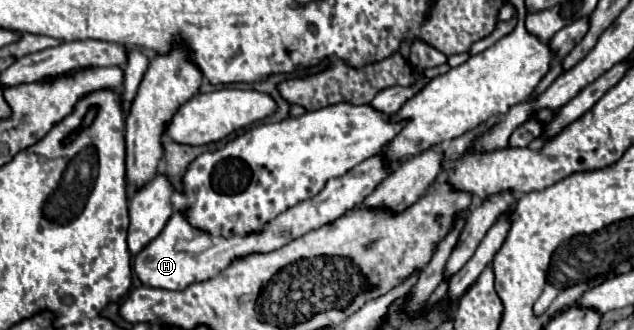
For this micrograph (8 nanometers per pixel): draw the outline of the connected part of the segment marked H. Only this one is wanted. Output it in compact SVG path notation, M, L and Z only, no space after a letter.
M378 153L378 155L358 163L346 175L342 175L338 179L330 179L326 183L326 187L318 195L314 195L314 197L310 197L310 199L306 199L306 201L286 209L274 221L264 223L260 231L238 233L238 235L228 237L228 239L226 237L212 239L214 245L210 249L202 251L200 255L194 255L194 253L182 249L182 247L186 247L188 241L192 241L200 233L200 229L190 225L190 221L188 221L184 211L174 211L172 217L168 219L166 227L162 229L162 233L156 239L152 239L134 257L134 271L136 271L138 279L144 285L160 287L160 289L170 289L170 291L182 291L182 289L186 289L192 283L202 283L206 279L212 279L214 275L218 275L218 271L224 271L236 259L242 259L242 257L254 255L254 253L270 253L270 251L274 251L278 247L284 247L290 241L306 235L308 231L314 231L318 227L334 223L346 211L352 211L354 207L358 207L362 203L362 199L366 199L392 171L394 171L394 167L388 167L386 155Z

